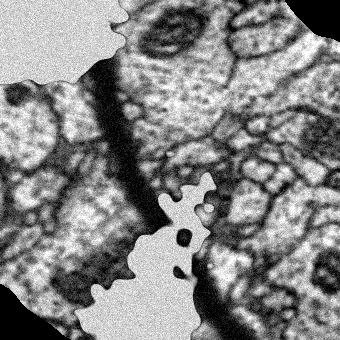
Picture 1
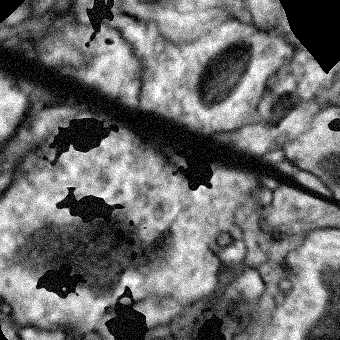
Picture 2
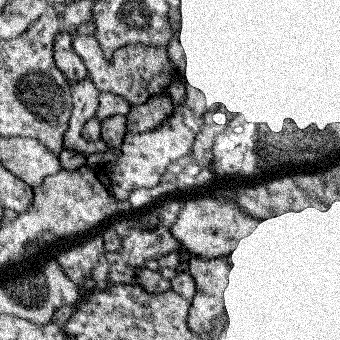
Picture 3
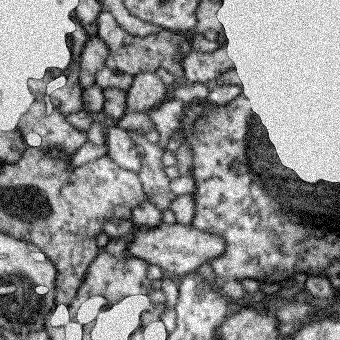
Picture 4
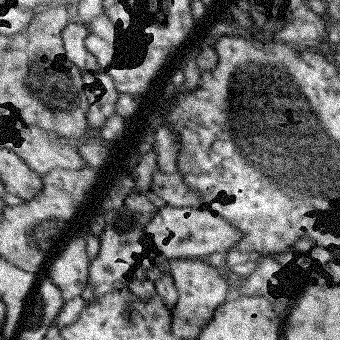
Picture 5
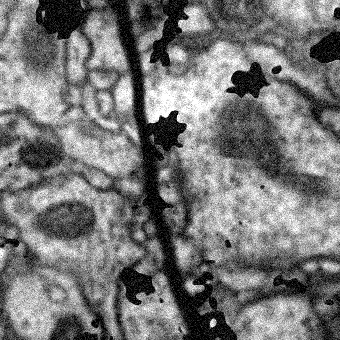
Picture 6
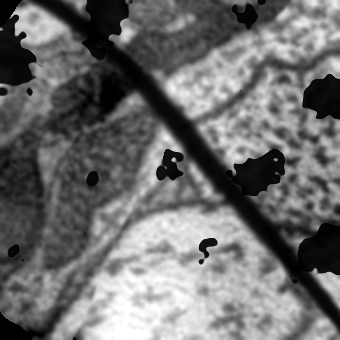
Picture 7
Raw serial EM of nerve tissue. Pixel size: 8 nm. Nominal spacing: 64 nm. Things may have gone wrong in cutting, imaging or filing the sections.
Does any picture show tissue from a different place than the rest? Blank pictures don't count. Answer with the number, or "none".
7

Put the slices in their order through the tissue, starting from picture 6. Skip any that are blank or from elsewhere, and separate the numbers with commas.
6, 2, 4, 1, 5, 3

